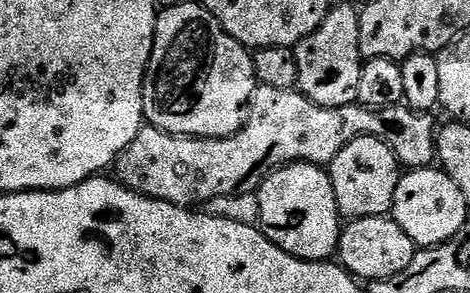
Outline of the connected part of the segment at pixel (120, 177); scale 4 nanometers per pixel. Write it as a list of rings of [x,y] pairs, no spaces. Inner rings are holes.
[[[257,85],[256,92],[252,95],[252,101],[246,115],[244,127],[237,134],[232,135],[230,138],[185,138],[182,134],[168,134],[164,130],[159,130],[157,126],[146,124],[138,132],[138,136],[134,136],[134,140],[130,140],[127,148],[116,157],[114,177],[117,182],[121,182],[126,188],[136,190],[139,194],[145,194],[158,200],[166,200],[175,206],[200,208],[203,207],[205,202],[214,200],[218,196],[230,196],[231,194],[238,194],[241,191],[248,192],[253,188],[259,187],[260,183],[264,181],[265,174],[269,173],[269,171],[277,170],[279,166],[286,166],[289,162],[312,162],[316,166],[327,167],[334,160],[334,156],[338,156],[338,152],[342,152],[342,148],[346,148],[346,144],[350,144],[350,140],[361,138],[364,134],[386,143],[396,153],[396,158],[399,160],[401,167],[408,170],[423,170],[433,165],[436,152],[436,134],[434,133],[434,126],[432,130],[432,117],[433,115],[431,113],[411,110],[406,104],[391,106],[385,110],[369,110],[367,106],[361,106],[359,104],[343,106],[342,108],[322,108],[312,103],[305,94],[300,93],[299,89],[283,90],[282,88]]]

